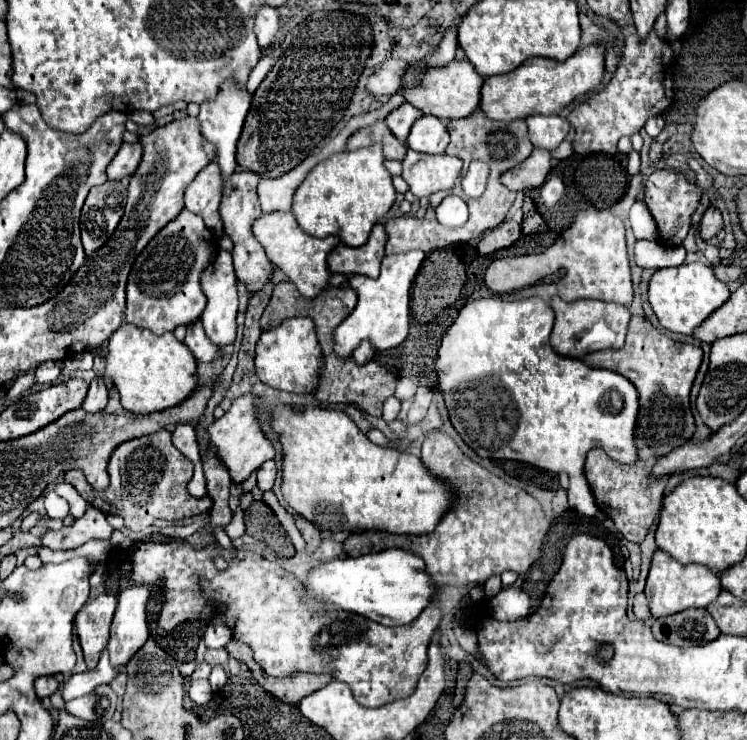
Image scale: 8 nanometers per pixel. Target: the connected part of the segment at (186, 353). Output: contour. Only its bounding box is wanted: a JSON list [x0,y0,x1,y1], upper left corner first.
[106,323,198,413]

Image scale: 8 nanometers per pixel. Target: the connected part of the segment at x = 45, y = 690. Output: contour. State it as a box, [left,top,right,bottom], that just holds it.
[36,677,58,699]

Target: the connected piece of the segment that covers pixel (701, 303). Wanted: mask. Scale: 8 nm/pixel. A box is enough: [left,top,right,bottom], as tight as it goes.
[648,263,730,335]

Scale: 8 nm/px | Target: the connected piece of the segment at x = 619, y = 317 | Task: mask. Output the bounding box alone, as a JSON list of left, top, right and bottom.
[550,295,630,359]

